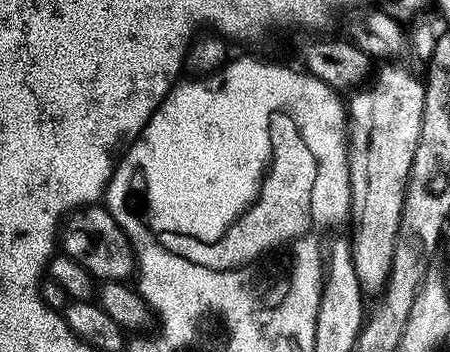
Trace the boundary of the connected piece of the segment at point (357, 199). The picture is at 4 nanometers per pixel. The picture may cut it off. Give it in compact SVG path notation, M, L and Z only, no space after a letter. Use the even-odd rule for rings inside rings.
M387 64L379 75L374 75L372 86L364 85L356 89L349 98L349 193L351 195L350 217L355 217L355 267L360 284L368 295L378 295L384 289L390 276L394 258L394 242L397 240L398 229L401 228L403 206L406 204L408 182L414 157L417 156L421 140L422 118L425 112L427 87L419 82L403 66Z

